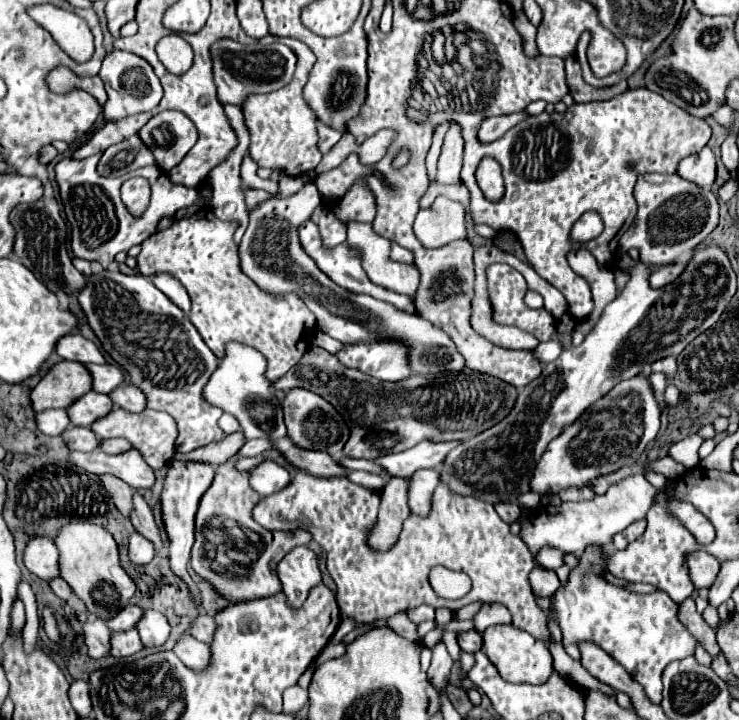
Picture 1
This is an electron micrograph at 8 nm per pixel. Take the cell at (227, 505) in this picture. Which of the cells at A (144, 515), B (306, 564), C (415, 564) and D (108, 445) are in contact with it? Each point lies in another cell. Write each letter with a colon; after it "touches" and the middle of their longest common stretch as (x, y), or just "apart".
A: apart
B: touches (280, 560)
C: touches (276, 529)
D: apart

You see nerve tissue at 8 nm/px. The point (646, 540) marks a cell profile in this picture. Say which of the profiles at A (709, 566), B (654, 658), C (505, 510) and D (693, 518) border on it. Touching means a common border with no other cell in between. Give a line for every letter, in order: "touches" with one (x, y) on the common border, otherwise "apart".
A: touches (687, 566)
B: touches (668, 596)
C: apart
D: touches (683, 523)

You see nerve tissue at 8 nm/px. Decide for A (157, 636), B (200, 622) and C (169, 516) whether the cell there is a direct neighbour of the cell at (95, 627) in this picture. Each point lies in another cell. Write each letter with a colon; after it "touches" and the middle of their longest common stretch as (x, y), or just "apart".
A: apart
B: apart
C: apart

